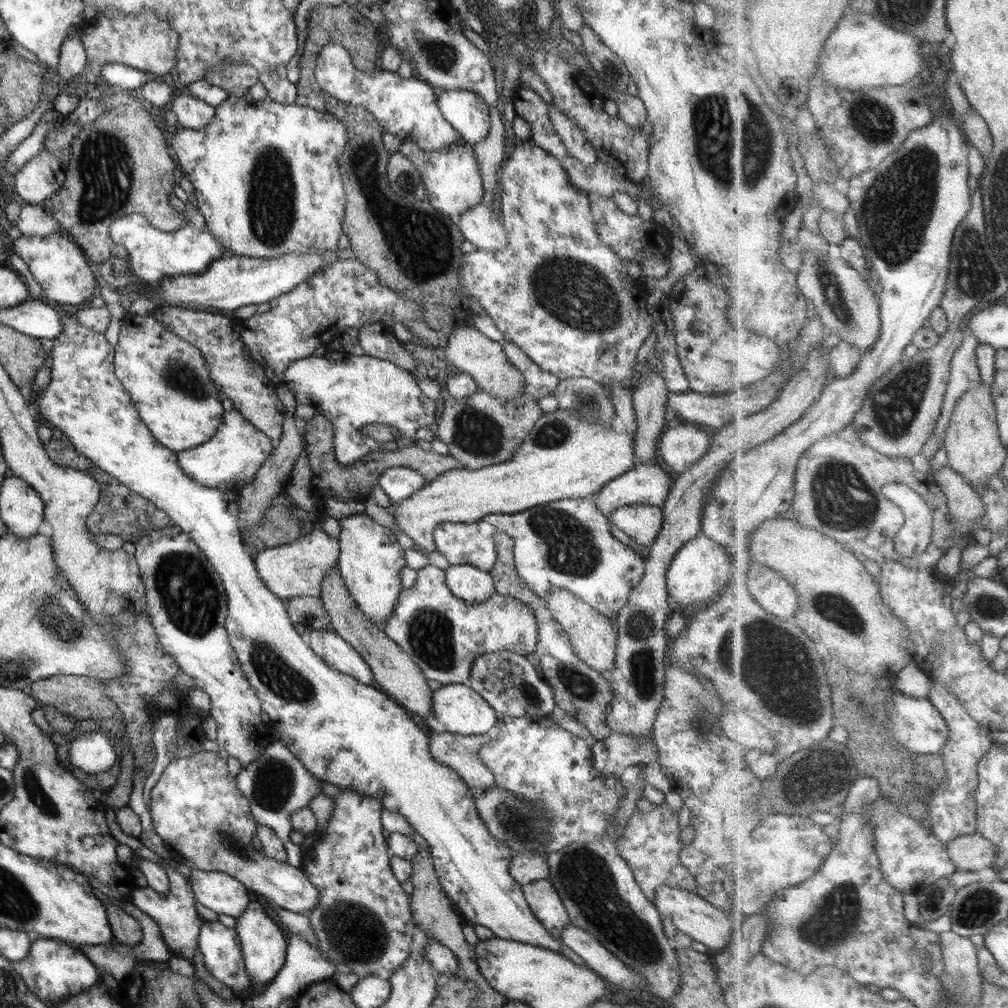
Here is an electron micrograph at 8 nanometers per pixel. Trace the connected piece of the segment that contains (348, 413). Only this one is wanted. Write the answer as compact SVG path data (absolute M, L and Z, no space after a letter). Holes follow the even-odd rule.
M327 348L324 355L314 354L290 363L284 371L281 383L292 391L297 404L314 406L316 413L324 415L330 420L330 424L334 425L334 456L338 463L345 467L352 467L352 465L356 464L356 461L363 460L371 452L377 452L380 449L395 451L400 447L415 444L418 428L430 428L434 424L436 420L436 405L440 404L440 402L435 403L422 393L412 373L402 370L402 367L396 366L393 362L374 358L366 354L357 356L344 350L332 351L329 348ZM367 424L394 426L394 428L400 430L402 438L399 441L379 443L363 434L362 428Z

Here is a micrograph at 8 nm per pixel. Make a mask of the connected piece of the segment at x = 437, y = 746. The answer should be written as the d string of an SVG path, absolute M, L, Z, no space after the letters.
M436 728L429 737L429 750L434 760L454 770L470 789L486 791L495 786L495 777L480 761L479 748L491 738L492 732L464 736Z

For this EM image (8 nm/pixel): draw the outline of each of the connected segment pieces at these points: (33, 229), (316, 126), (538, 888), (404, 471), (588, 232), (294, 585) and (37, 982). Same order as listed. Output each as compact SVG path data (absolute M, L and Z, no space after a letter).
M24 203L22 205L18 222L15 225L22 235L31 237L44 237L52 233L65 232L60 222L41 205Z
M247 92L241 97L229 95L222 104L215 106L215 115L212 117L212 121L203 129L194 130L179 127L174 129L172 146L180 168L182 168L185 176L194 186L195 205L200 209L200 213L204 215L210 232L222 243L222 247L226 247L232 255L239 257L265 259L281 257L286 253L300 254L314 251L320 253L322 249L331 251L337 249L338 238L343 233L342 220L346 208L346 191L344 191L343 180L340 174L339 158L342 156L345 146L349 144L348 137L346 126L344 126L340 118L336 118L333 114L307 106L298 106L296 103L280 104L268 96L264 99L256 100Z
M548 880L528 882L521 885L521 890L534 916L550 930L554 940L562 946L562 955L576 964L584 964L583 960L566 944L562 943L562 930L571 924L570 915L554 886Z
M390 466L378 478L378 486L394 503L411 497L427 483L428 480L417 470L404 466Z
M523 141L522 145L518 145L508 160L503 162L499 168L500 181L502 186L502 194L500 194L500 204L502 204L502 216L504 217L503 226L507 232L508 243L506 247L496 252L490 251L473 251L462 256L461 270L459 271L461 285L464 293L470 298L474 297L480 302L480 306L486 311L495 326L503 333L507 342L512 342L518 349L534 362L540 368L550 374L554 374L560 380L566 378L593 378L602 385L606 384L622 384L633 386L637 378L635 371L638 356L638 349L644 344L646 338L653 333L653 316L647 304L640 304L637 298L638 281L627 273L625 262L610 249L602 239L598 237L596 229L594 229L594 215L590 211L590 201L588 195L571 185L568 175L560 161L547 153L546 150L540 148L536 143Z
M318 528L291 544L258 552L253 559L260 579L270 591L284 601L296 596L320 597L320 582L330 568L337 566L340 551L338 538L330 538L322 528Z
M32 936L30 952L22 960L12 961L14 970L22 977L31 993L44 1003L55 1007L71 996L92 988L100 978L99 968L76 946L56 939Z

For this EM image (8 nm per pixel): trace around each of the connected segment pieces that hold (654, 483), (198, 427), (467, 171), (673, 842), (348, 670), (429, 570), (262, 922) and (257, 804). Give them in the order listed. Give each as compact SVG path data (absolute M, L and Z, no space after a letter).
M659 460L635 464L632 469L627 470L622 476L607 482L596 492L598 494L598 498L594 499L596 507L606 516L609 516L614 509L628 505L662 507L670 488L672 488L670 474L671 472Z
M126 312L112 362L140 418L162 446L178 453L200 446L216 434L225 411L206 359L200 349L167 330L154 314L143 317Z
M458 141L439 151L425 151L418 148L415 142L403 142L398 152L408 157L420 171L426 189L426 200L430 201L430 206L450 219L458 219L462 212L480 204L484 198L484 179L474 155L474 146L468 148L466 141Z
M643 797L636 802L634 813L616 841L618 854L628 862L635 882L651 901L662 886L691 891L697 886L692 873L680 863L680 850L687 848L680 840L681 830L679 813L673 812L665 802L657 806Z
M317 630L310 632L306 640L310 648L334 670L355 678L360 684L376 687L370 667L358 651L338 634Z
M426 564L416 572L417 581L398 594L394 612L381 628L412 657L428 680L468 685L472 662L478 656L498 650L527 655L536 648L538 623L528 605L498 593L484 602L467 603L448 590L445 570Z
M250 901L248 908L235 920L235 931L239 936L250 984L263 990L284 966L288 940L282 928L274 922L274 918L268 915L268 910L258 902Z
M274 740L253 764L244 767L235 776L235 780L238 790L242 791L242 795L248 800L254 823L257 826L270 826L283 842L287 854L286 862L300 867L304 849L290 841L290 832L293 830L291 813L308 806L314 796L322 793L323 782L306 770L302 762L295 758L282 742Z

